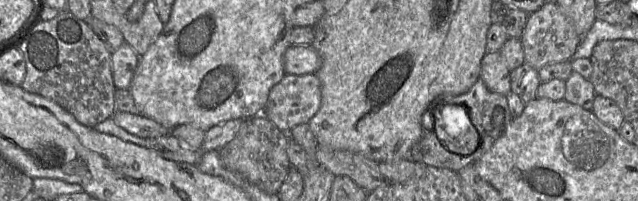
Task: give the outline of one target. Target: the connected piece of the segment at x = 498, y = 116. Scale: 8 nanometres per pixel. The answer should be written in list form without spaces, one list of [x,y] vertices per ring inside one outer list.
[[[481,78],[468,91],[439,102],[463,107],[478,131],[478,148],[463,156],[472,157],[473,163],[493,146],[513,121],[506,96],[491,91]]]

